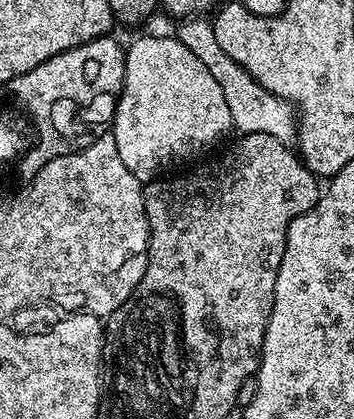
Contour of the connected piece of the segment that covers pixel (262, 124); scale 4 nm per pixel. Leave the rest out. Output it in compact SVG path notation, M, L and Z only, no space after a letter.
M183 18L178 24L177 39L189 46L189 50L193 50L193 54L197 54L198 60L207 67L209 74L217 78L217 86L221 86L221 94L225 94L225 103L229 106L232 125L236 129L240 128L240 133L269 134L283 144L290 145L297 136L297 113L292 104L265 90L265 86L258 84L240 64L229 58L229 54L225 54L225 50L221 50L215 25L210 19Z

